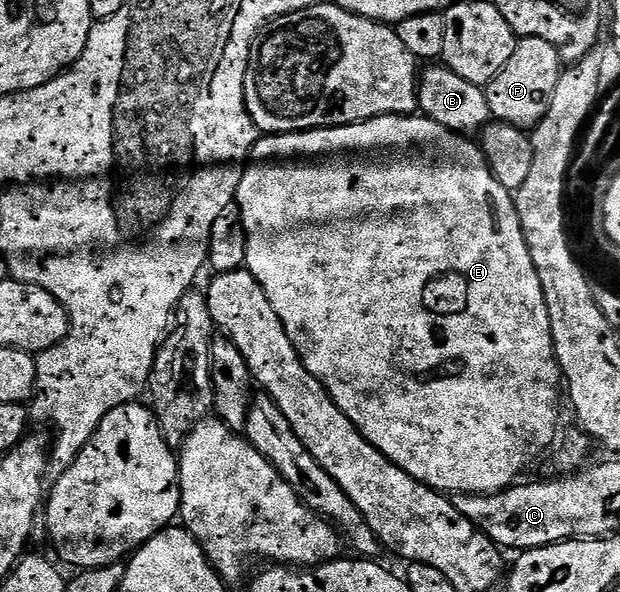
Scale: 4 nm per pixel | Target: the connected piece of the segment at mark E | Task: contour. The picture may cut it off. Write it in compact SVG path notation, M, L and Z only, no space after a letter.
M410 114L407 116L370 116L367 120L359 120L355 124L341 124L337 128L313 128L309 132L295 132L292 134L269 134L258 139L251 153L252 159L261 160L244 169L241 181L237 184L235 203L241 211L241 221L245 227L247 238L247 258L245 268L263 286L267 294L267 302L279 314L279 322L283 322L283 330L287 330L287 338L291 338L291 346L299 354L303 366L316 380L329 391L329 397L343 410L345 417L361 432L361 437L371 446L375 446L395 466L399 466L411 478L442 494L456 494L459 492L474 492L487 494L488 492L502 492L518 479L517 476L524 468L529 468L553 443L557 440L557 419L561 416L561 400L563 404L563 377L561 367L553 356L551 342L551 322L547 314L547 306L543 298L543 286L539 286L539 274L535 274L535 262L531 262L531 254L527 242L523 238L523 230L519 222L517 205L514 197L494 178L485 161L480 147L476 143L468 144L464 135L447 130L439 126L439 122L430 120L424 114Z

